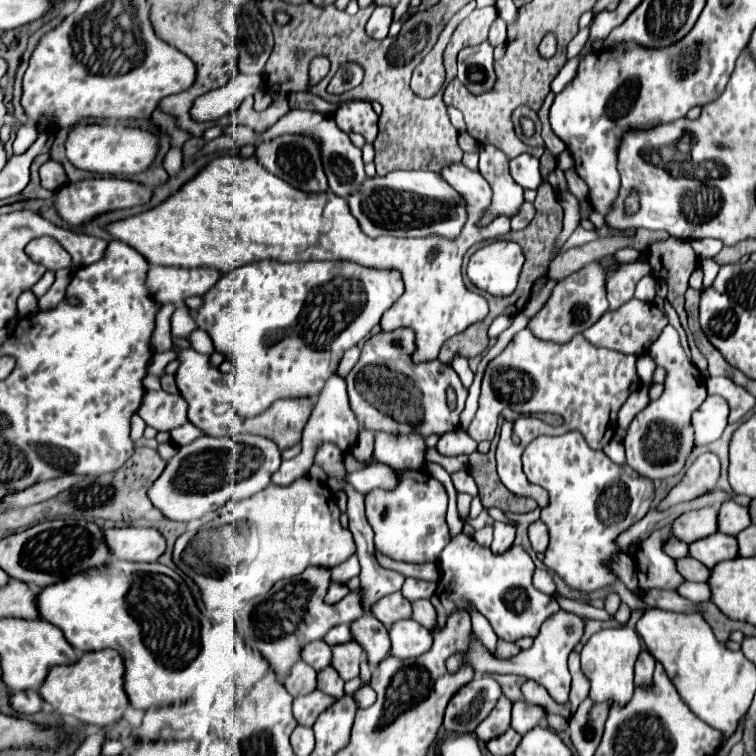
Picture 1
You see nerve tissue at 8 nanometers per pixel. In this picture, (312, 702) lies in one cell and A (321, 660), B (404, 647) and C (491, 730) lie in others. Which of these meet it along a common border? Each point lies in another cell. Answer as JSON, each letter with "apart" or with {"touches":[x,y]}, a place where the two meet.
{"A":"apart","B":"apart","C":"apart"}

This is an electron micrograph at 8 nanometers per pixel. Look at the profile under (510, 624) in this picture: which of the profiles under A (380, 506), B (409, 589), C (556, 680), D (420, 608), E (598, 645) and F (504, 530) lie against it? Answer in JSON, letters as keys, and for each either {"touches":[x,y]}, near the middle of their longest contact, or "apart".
{"A":{"touches":[443,549]},"B":{"touches":[435,590]},"C":{"touches":[544,621]},"D":{"touches":[433,612]},"E":"apart","F":{"touches":[499,553]}}

